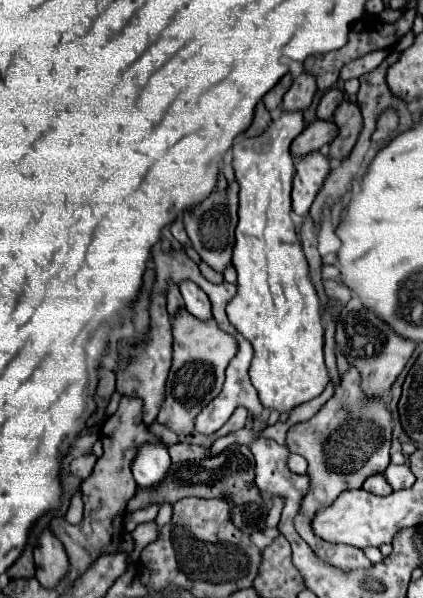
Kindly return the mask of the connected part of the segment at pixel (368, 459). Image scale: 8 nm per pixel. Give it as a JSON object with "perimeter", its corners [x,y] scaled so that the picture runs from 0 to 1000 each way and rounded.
{"perimeter":[[[837,615],[809,629],[809,639],[794,645],[790,666],[780,666],[733,702],[709,706],[681,719],[676,746],[686,756],[709,759],[728,769],[728,793],[738,799],[733,823],[723,826],[714,849],[700,863],[704,893],[733,910],[733,916],[766,936],[799,950],[870,950],[879,940],[861,930],[856,920],[818,910],[780,910],[738,890],[738,866],[752,853],[780,846],[813,819],[856,816],[856,806],[913,786],[922,776],[922,689],[903,672],[856,672],[856,649],[846,645],[846,625]]]}

